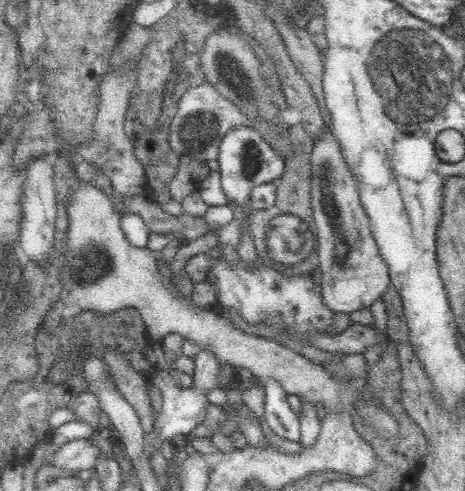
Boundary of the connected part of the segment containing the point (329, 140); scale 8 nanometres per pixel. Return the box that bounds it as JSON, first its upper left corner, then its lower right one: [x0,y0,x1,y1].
[311,125,391,315]

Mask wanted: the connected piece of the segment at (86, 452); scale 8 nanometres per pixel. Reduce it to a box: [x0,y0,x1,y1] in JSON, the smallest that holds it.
[49,439,100,475]

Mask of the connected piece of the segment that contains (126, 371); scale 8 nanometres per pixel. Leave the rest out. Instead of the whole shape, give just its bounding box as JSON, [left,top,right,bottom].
[104,348,156,434]

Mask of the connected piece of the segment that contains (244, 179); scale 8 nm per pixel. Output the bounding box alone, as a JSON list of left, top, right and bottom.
[217,126,285,206]

